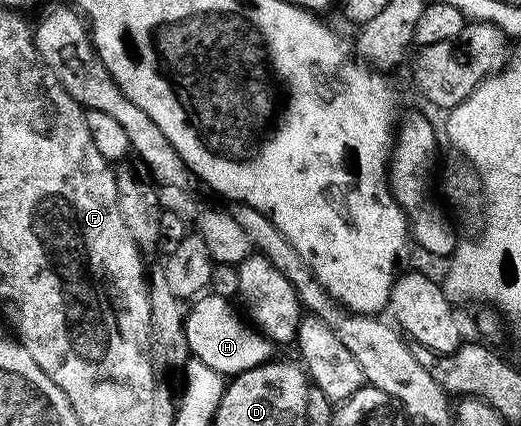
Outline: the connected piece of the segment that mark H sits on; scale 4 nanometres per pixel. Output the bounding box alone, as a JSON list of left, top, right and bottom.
[185,293,275,377]

